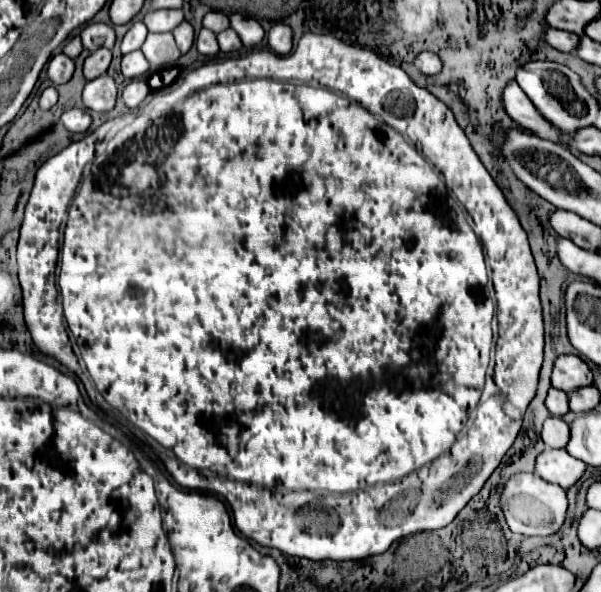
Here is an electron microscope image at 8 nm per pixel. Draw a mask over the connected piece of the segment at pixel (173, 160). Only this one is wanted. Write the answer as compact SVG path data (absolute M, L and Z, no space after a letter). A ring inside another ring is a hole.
M309 32L309 34L305 34L305 36L303 36L303 38L301 38L301 40L299 40L299 44L297 44L297 52L291 52L291 54L287 54L287 56L277 56L277 54L276 54L276 53L273 53L273 52L272 52L272 51L270 51L270 50L269 50L269 49L265 49L265 50L263 50L263 49L259 49L259 50L258 50L258 49L253 49L253 50L251 50L251 51L249 51L249 52L247 52L247 53L246 53L246 54L244 54L244 55L242 55L242 56L240 56L240 57L237 57L237 58L226 58L226 59L225 59L225 61L217 61L217 60L212 60L212 61L209 61L209 62L207 62L207 63L205 63L205 64L203 64L203 65L201 65L201 66L199 66L199 67L198 67L198 68L196 68L196 69L194 69L194 70L191 70L191 71L189 71L189 72L188 72L188 73L187 73L187 74L186 74L186 77L184 77L184 80L183 80L183 81L184 81L184 85L179 85L179 87L175 87L175 86L174 86L174 85L175 85L175 83L174 83L174 82L173 82L173 83L172 83L172 84L170 84L170 85L168 85L168 86L164 86L164 87L162 87L162 88L160 88L160 89L157 89L157 90L151 90L151 92L150 92L150 93L149 93L149 94L148 94L148 95L147 95L147 98L145 98L145 100L144 100L144 103L143 103L143 104L142 104L142 106L141 106L141 107L140 107L140 108L138 108L138 109L137 109L137 110L136 110L136 111L134 111L134 112L131 112L131 113L130 113L130 112L128 112L128 113L125 113L125 114L122 114L122 115L120 115L120 116L117 116L117 117L115 117L115 118L113 118L113 119L111 119L111 120L108 120L108 121L107 121L107 122L105 122L105 123L104 123L104 124L102 124L102 125L101 125L101 126L99 126L99 128L97 128L97 130L93 130L93 132L91 132L91 134L87 134L87 136L85 136L85 138L83 138L83 140L77 140L77 142L73 142L73 144L69 144L69 146L67 146L67 148L65 148L65 150L61 150L61 152L59 152L59 154L55 154L55 156L53 156L53 158L49 158L49 160L47 160L47 162L45 162L45 164L43 164L43 166L41 166L41 168L39 168L39 170L37 170L37 176L35 176L35 186L33 186L33 190L31 190L31 198L29 198L29 202L27 202L27 208L25 208L25 218L23 218L23 226L21 226L21 238L19 238L19 244L17 244L17 264L19 264L19 282L21 282L21 290L23 290L23 308L25 308L25 322L27 322L27 328L29 328L29 332L31 332L31 338L33 338L33 342L35 342L35 346L37 346L37 348L39 348L39 350L41 350L41 352L43 352L43 354L45 354L45 356L51 356L51 358L55 358L55 360L57 360L57 362L61 362L61 364L63 364L63 366L67 366L67 368L69 368L69 370L73 370L73 372L75 372L75 374L77 374L77 362L79 362L79 360L77 360L77 356L75 356L75 352L73 352L73 348L71 348L71 342L69 342L69 334L67 334L67 324L69 324L69 330L71 330L71 332L73 332L73 336L75 336L75 340L77 340L77 346L79 346L79 350L81 350L81 358L83 358L83 362L85 362L85 366L87 366L87 370L89 370L89 374L91 374L91 378L93 378L93 382L95 382L95 388L96 388L96 389L97 389L97 391L98 391L98 393L99 393L99 394L97 394L97 395L96 395L96 401L95 401L95 402L106 402L106 403L97 403L97 404L96 404L96 405L95 405L95 406L97 406L97 408L99 408L99 409L101 409L101 410L103 410L103 409L104 409L104 410L103 410L103 412L105 412L105 413L108 413L108 412L106 412L106 411L105 411L105 410L106 410L106 409L107 409L107 411L108 411L108 410L109 410L109 409L110 409L110 410L111 410L111 409L115 409L115 410L119 410L119 412L121 412L121 414L123 414L123 416L125 416L125 418L127 418L127 420L129 420L129 422L131 422L131 425L130 425L130 426L131 426L131 428L132 428L132 430L131 430L131 429L130 429L130 430L129 430L129 431L131 431L131 432L132 432L132 434L133 434L133 433L134 433L134 435L135 435L135 437L134 437L134 438L136 438L136 439L138 439L138 440L140 440L140 441L142 441L142 442L143 442L143 443L145 443L145 444L146 444L146 445L148 445L148 446L149 446L149 447L150 447L150 448L152 448L152 450L153 450L153 452L154 452L154 453L155 453L155 454L156 454L156 455L157 455L157 456L159 456L159 457L160 457L160 459L161 459L161 460L162 460L162 458L171 458L171 459L172 459L172 458L175 458L175 459L177 459L177 462L179 462L179 463L180 463L180 464L164 464L164 466L165 466L165 468L167 468L167 472L169 472L169 474L171 474L171 476L173 476L173 478L175 478L175 482L176 482L176 483L177 483L177 484L178 484L178 485L179 485L179 486L180 486L180 487L182 487L182 488L185 488L185 489L189 489L189 490L209 490L209 492L215 492L215 494L219 494L219 496L223 496L223 498L225 498L225 500L227 500L227 502L229 502L229 504L231 504L231 510L233 510L233 514L235 514L235 526L237 526L237 530L239 530L239 532L241 532L241 534L243 534L243 536L245 536L245 538L249 538L249 540L255 540L255 542L257 542L257 544L261 544L261 546L265 546L265 548L277 548L277 550L281 550L281 552L283 552L283 554L289 554L289 556L299 556L299 558L309 558L309 560L337 560L337 562L341 562L341 560L361 560L361 558L367 558L367 556L375 556L375 554L383 554L383 552L385 552L385 550L387 550L387 548L389 548L389 546L391 546L391 544L393 544L393 542L395 542L395 540L401 540L401 538L405 538L405 536L409 536L409 534L415 534L415 532L423 532L423 530L439 530L439 528L443 528L443 526L447 526L447 524L451 524L451 522L453 522L453 518L455 518L455 516L457 516L457 514L459 514L459 512L461 512L461 508L463 508L463 506L465 506L465 504L467 504L467 502L469 502L469 500L471 500L471 498L473 498L473 496L475 496L475 494L477 494L477 492L479 492L479 490L481 490L481 486L483 486L483 482L487 482L487 478L489 478L489 476L491 476L491 474L493 474L493 470L495 470L495 468L497 468L497 466L499 466L499 464L501 464L501 460L503 460L503 456L505 456L505 454L507 454L507 450L509 450L509 448L511 448L511 444L513 444L513 442L515 442L515 438L517 438L517 434L519 434L519 430L521 430L521 422L523 422L523 416L525 416L525 410L527 410L527 406L529 406L529 402L531 402L531 400L533 400L533 396L535 396L535 392L537 392L537 382L539 382L539 370L541 370L541 364L543 364L543 312L541 312L541 302L539 302L539 276L537 276L537 268L535 268L535 262L533 262L533 256L531 256L531 250L529 250L529 242L527 242L527 234L525 234L525 230L523 230L523 228L521 228L521 224L519 224L519 220L517 220L517 216L515 216L515 212L513 212L513 210L511 210L511 206L509 206L509 204L507 204L507 200L505 200L505 196L503 196L503 192L501 192L501 188L499 188L499 186L497 186L497 184L495 184L495 180L493 180L493 178L491 178L491 174L489 174L489 172L487 172L487 170L485 170L485 166L483 166L483 162L481 162L481 160L479 160L479 156L477 156L477 154L475 154L475 150L473 150L473 148L471 148L471 144L469 144L469 140L467 140L467 136L465 136L465 132L463 132L463 130L461 130L461 128L459 128L459 124L457 124L457 122L455 122L455 116L453 116L453 112L451 112L451 110L449 110L449 108L447 108L447 106L445 106L445 104L443 104L443 102L441 102L441 100L439 100L439 98L435 98L435 96L431 96L431 92L427 92L427 90L425 90L425 88L419 88L419 86L415 86L415 82L413 82L413 80L411 80L411 78L409 78L409 76L407 76L407 74L405 74L405 72L403 72L403 70L401 70L401 68L397 68L397 66L393 66L393 64L389 64L389 62L387 62L387 60L383 60L383 58L381 58L381 56L377 56L377 54L375 54L375 52L371 52L371 49L368 49L368 48L365 48L365 47L362 47L362 46L353 46L353 44L347 44L347 43L346 43L346 42L344 42L344 41L342 41L342 40L337 40L337 38L335 38L335 36L325 36L325 34L311 34L311 32ZM177 126L181 126L181 128L183 128L183 132L179 132L179 134L177 134ZM101 140L104 140L104 143L105 143L105 147L106 147L106 148L105 148L105 154L103 154L103 156L97 156L97 158L95 158L95 160L93 160L93 156L95 156L95 152L96 152L96 151L95 151L95 148L96 148L96 147L97 147L97 145L98 145L98 144L99 144L99 142L101 142ZM67 208L69 208L69 220L67 220L67 226L65 226L65 240L63 240L63 244L62 244L62 247L61 247L61 251L60 251L60 268L61 268L61 271L60 271L60 274L59 274L59 276L58 276L58 287L59 287L59 288L61 288L61 296L63 296L63 308L61 308L61 304L59 304L59 300L57 300L57 296L59 296L59 294L57 294L57 288L55 288L55 266L57 266L57 254L59 254L59 226L61 226L61 222L63 222L63 218L65 218L65 214L67 214ZM409 488L413 488L413 490L417 490L417 492L411 492L411 502L405 502L405 496L403 496L403 490L409 490ZM283 492L329 492L329 494L331 494L331 496L333 496L333 502L331 502L331 504L333 504L333 506L331 506L331 510L311 510L311 508L309 508L309 510L300 510L300 509L301 509L301 508L302 508L302 506L305 506L305 505L307 505L307 504L291 504L291 505L293 505L293 506L291 506L291 507L287 507L287 506L285 506L285 500L283 500Z

